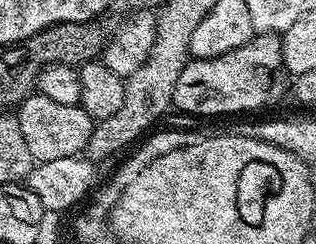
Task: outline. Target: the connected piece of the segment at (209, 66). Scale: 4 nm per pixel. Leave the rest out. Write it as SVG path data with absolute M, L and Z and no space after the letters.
M257 34L246 46L230 50L218 58L205 60L189 59L188 64L180 71L178 86L174 86L172 108L175 111L189 112L192 116L224 116L227 112L252 112L255 108L264 108L272 100L282 75L283 46L281 37L276 34Z

